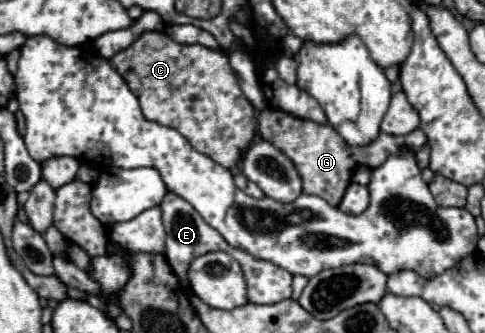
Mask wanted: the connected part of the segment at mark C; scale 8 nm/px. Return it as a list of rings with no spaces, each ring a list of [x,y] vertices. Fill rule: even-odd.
[[[144,32],[132,46],[112,56],[110,64],[128,82],[148,120],[176,128],[198,152],[224,168],[238,164],[254,138],[256,110],[242,94],[222,50],[184,46],[164,32]]]

